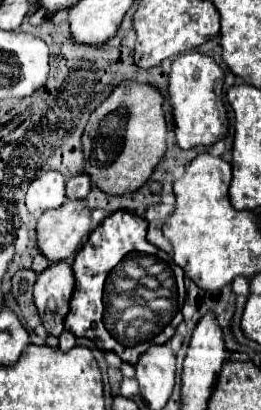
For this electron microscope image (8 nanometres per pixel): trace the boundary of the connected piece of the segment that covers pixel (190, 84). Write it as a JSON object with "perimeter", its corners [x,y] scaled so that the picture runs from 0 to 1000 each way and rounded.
{"perimeter":[[[747,122],[693,132],[663,146],[648,176],[648,259],[663,268],[670,298],[670,351],[693,366],[801,356],[862,337],[877,322],[877,288],[854,254],[854,171],[824,156],[816,141],[762,132]]]}

